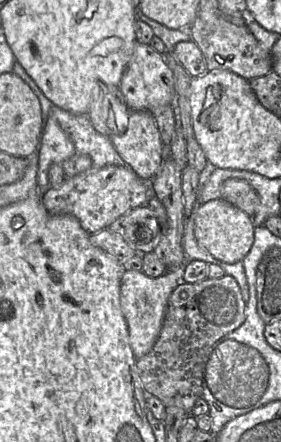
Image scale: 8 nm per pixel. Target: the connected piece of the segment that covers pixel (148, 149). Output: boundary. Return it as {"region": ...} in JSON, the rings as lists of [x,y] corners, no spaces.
{"region":[[[114,86],[112,93],[109,94],[114,97],[120,104],[128,109],[128,126],[124,133],[116,134],[109,137],[112,145],[125,161],[127,165],[143,179],[153,179],[159,171],[163,161],[169,159],[170,146],[165,146],[162,142],[159,130],[156,126],[153,115],[145,110],[131,110],[123,97],[119,86]]]}

